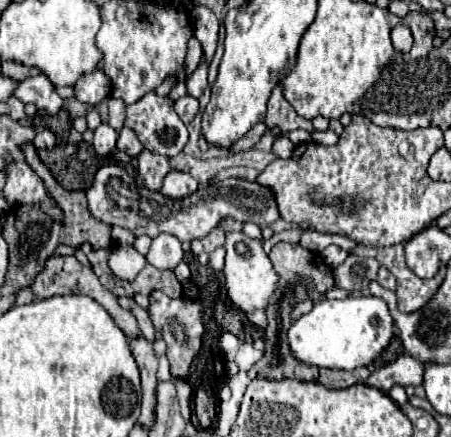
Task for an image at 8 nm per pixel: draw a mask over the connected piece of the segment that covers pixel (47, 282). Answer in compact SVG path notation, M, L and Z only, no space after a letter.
M53 256L53 258L47 258L41 274L37 274L37 278L33 280L33 284L31 284L29 288L33 290L35 298L51 298L51 296L55 296L55 294L83 292L83 294L87 294L89 298L97 300L97 302L111 314L111 318L115 320L115 324L117 324L131 340L141 338L141 332L137 330L137 320L133 318L133 314L129 314L129 310L121 308L121 306L117 304L117 298L99 282L99 278L95 276L95 272L93 272L89 266L83 266L75 256Z

